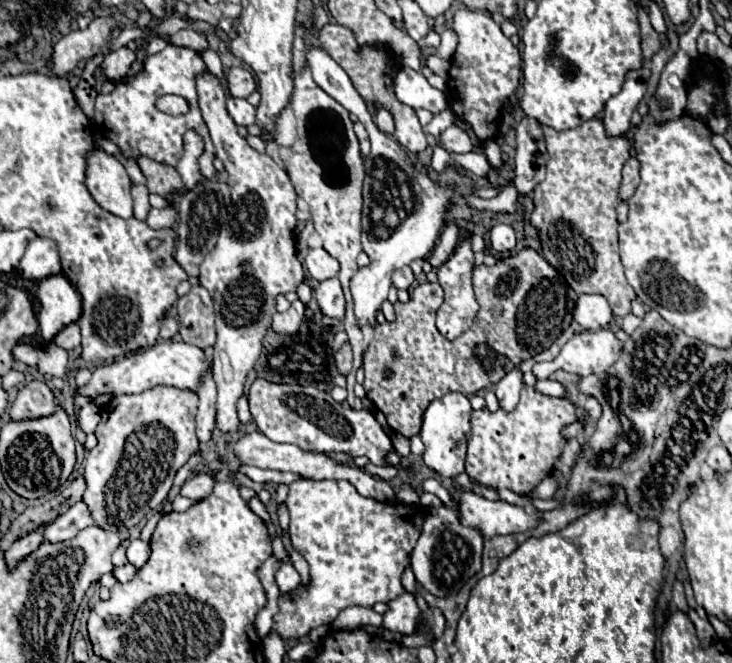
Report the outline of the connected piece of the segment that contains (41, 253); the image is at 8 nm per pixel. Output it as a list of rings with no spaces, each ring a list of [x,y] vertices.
[[[34,238],[20,260],[20,272],[28,280],[44,280],[48,276],[60,274],[62,268],[56,242],[50,238]]]

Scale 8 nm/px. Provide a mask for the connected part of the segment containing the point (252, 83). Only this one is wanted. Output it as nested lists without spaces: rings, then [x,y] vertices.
[[[232,66],[228,72],[228,88],[234,98],[248,98],[258,88],[258,84],[250,70],[242,66]]]

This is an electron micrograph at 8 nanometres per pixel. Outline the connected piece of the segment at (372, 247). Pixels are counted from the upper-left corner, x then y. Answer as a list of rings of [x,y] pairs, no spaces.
[[[310,46],[306,50],[306,64],[312,70],[314,82],[330,94],[336,102],[340,102],[348,112],[356,114],[358,120],[366,126],[372,142],[372,154],[366,162],[366,178],[364,178],[364,208],[362,208],[362,248],[370,258],[366,268],[360,268],[350,280],[350,292],[354,298],[354,316],[356,326],[374,326],[380,304],[386,300],[388,290],[392,286],[392,274],[410,264],[414,258],[424,258],[430,254],[436,238],[440,236],[440,228],[444,226],[444,212],[450,206],[452,188],[432,182],[426,174],[420,172],[420,178],[408,154],[402,150],[398,142],[378,130],[372,114],[368,112],[362,96],[352,86],[352,80],[338,66],[328,52]]]

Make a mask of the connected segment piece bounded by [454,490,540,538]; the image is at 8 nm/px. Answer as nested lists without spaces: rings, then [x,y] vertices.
[[[454,492],[456,498],[456,512],[464,526],[474,528],[482,538],[492,538],[496,534],[514,534],[526,532],[528,528],[536,526],[536,518],[540,514],[528,516],[524,508],[496,500],[490,502],[474,492]]]

